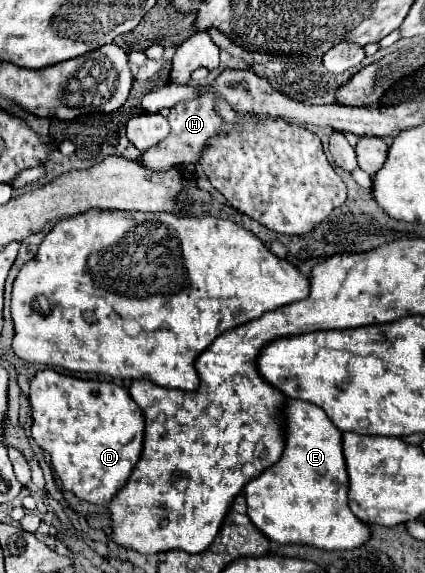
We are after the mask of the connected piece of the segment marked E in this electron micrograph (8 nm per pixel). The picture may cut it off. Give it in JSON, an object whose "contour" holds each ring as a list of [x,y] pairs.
{"contour":[[[287,400],[283,408],[287,432],[285,432],[285,450],[277,464],[263,470],[257,478],[253,478],[245,488],[247,498],[247,514],[251,522],[273,542],[279,544],[305,544],[321,550],[353,550],[369,542],[371,530],[365,522],[361,522],[347,504],[347,470],[343,460],[341,436],[339,428],[329,420],[329,416],[311,402],[303,400]]]}

